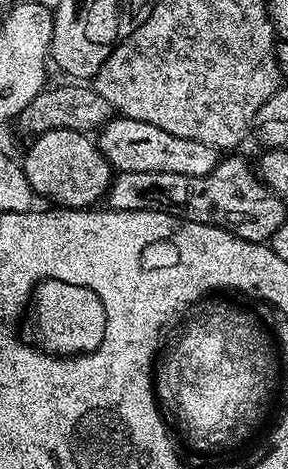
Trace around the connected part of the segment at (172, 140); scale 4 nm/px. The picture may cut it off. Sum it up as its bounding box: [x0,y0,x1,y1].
[96,116,220,176]

